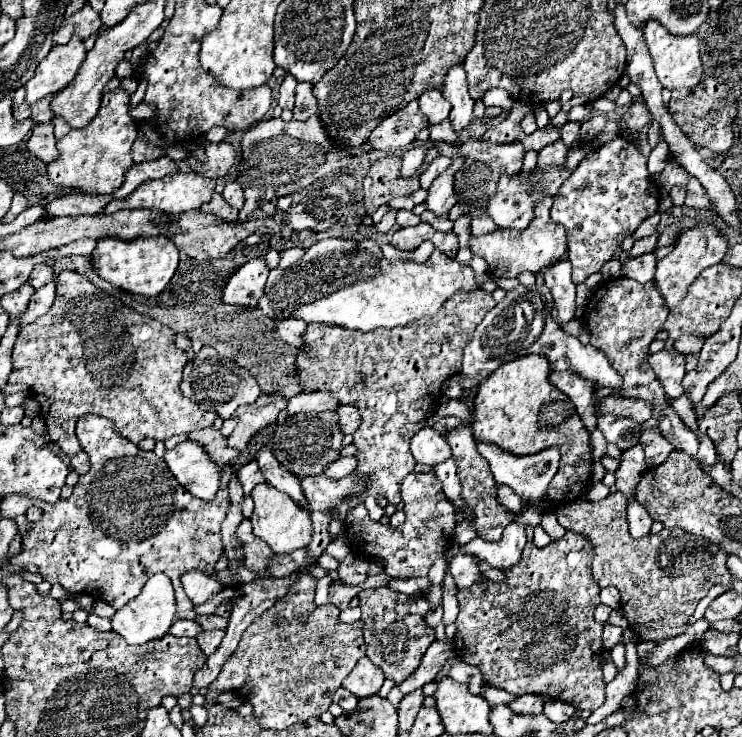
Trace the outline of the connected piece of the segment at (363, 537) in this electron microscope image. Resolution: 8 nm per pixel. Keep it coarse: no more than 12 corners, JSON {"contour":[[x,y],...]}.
{"contour":[[432,474],[400,484],[406,520],[346,514],[352,552],[392,578],[428,576],[454,542],[458,510]]}

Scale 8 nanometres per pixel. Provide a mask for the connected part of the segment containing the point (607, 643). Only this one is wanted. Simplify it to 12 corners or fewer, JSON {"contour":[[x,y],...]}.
{"contour":[[606,624],[602,644],[610,650],[620,642],[622,628]]}

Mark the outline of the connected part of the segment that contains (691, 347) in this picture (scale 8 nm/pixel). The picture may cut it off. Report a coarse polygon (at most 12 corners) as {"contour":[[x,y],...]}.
{"contour":[[682,336],[674,348],[686,358],[686,370],[694,370],[704,338]]}

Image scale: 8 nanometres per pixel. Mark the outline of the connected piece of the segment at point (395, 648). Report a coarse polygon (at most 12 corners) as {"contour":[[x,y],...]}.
{"contour":[[360,590],[366,656],[400,686],[434,630],[424,594]]}

